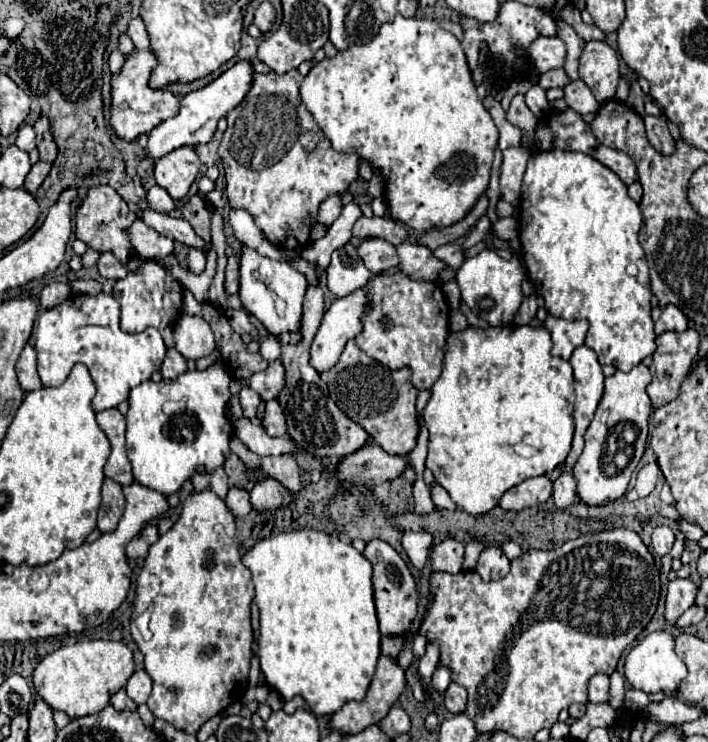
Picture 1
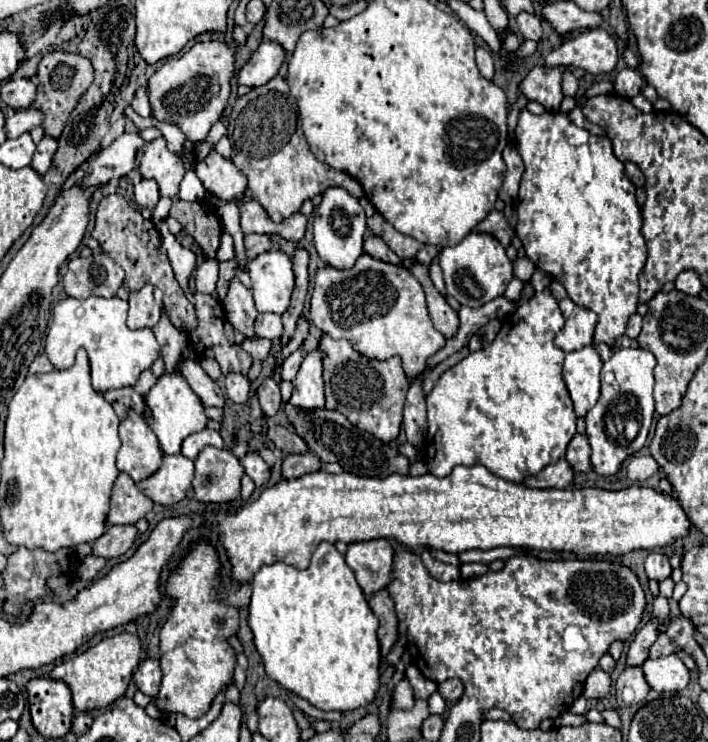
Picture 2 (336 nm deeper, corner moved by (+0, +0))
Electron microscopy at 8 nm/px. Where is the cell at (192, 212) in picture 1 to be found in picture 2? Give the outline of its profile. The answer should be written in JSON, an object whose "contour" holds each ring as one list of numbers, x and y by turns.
{"contour":[[174,198,170,216,176,218,182,228,200,244,204,254,216,258,216,250,220,244,222,226,216,216,216,210,206,202,186,202]]}

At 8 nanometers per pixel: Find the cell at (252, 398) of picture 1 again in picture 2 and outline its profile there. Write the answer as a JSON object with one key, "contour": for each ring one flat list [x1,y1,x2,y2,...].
{"contour":[[228,374,226,392,234,404,246,404,250,400,250,380,244,374]]}

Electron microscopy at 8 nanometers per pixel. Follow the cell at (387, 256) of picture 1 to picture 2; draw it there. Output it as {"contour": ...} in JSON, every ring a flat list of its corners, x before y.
{"contour":[[370,236,370,238,364,240,364,252,370,254,372,258,376,258,376,260,382,260,382,262,388,262,388,264,400,264,402,262,378,236]]}

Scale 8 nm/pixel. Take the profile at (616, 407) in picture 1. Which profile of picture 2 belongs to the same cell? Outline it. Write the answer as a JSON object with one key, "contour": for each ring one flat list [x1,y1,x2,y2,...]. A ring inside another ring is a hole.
{"contour":[[618,348,608,362,604,362,604,368,600,372,602,378,602,394,592,410,586,414,586,436,592,446,592,468,600,476,614,476,622,462,636,454,644,444,646,436,654,418,654,366,656,358,652,352,646,352,642,348],[630,412,636,412,636,422,640,424,638,434,634,440,626,438,626,418]]}

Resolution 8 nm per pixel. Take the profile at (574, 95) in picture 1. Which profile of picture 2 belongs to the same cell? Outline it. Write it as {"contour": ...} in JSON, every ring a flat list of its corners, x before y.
{"contour":[[534,68,522,80,520,90,528,100,540,102,548,112,558,112,562,94,562,72,558,68]]}

